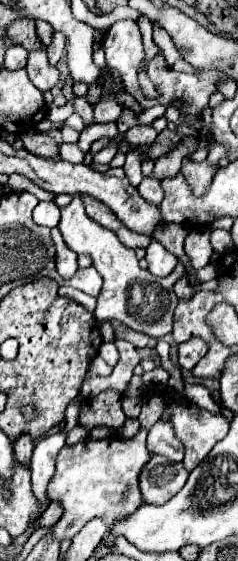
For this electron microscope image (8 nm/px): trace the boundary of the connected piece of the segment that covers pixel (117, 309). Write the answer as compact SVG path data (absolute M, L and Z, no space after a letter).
M74 196L72 202L62 208L62 218L58 228L68 248L74 250L76 254L90 254L96 270L104 278L104 286L98 296L98 306L94 310L94 316L98 322L118 320L126 324L128 328L144 332L154 338L162 338L172 332L172 314L178 304L178 298L172 288L176 280L182 278L182 264L178 264L178 268L168 278L156 278L148 270L142 270L138 266L138 258L134 250L128 250L116 238L116 234L112 234L110 230L104 230L100 224L92 222L92 218L86 216L84 202L80 196Z

